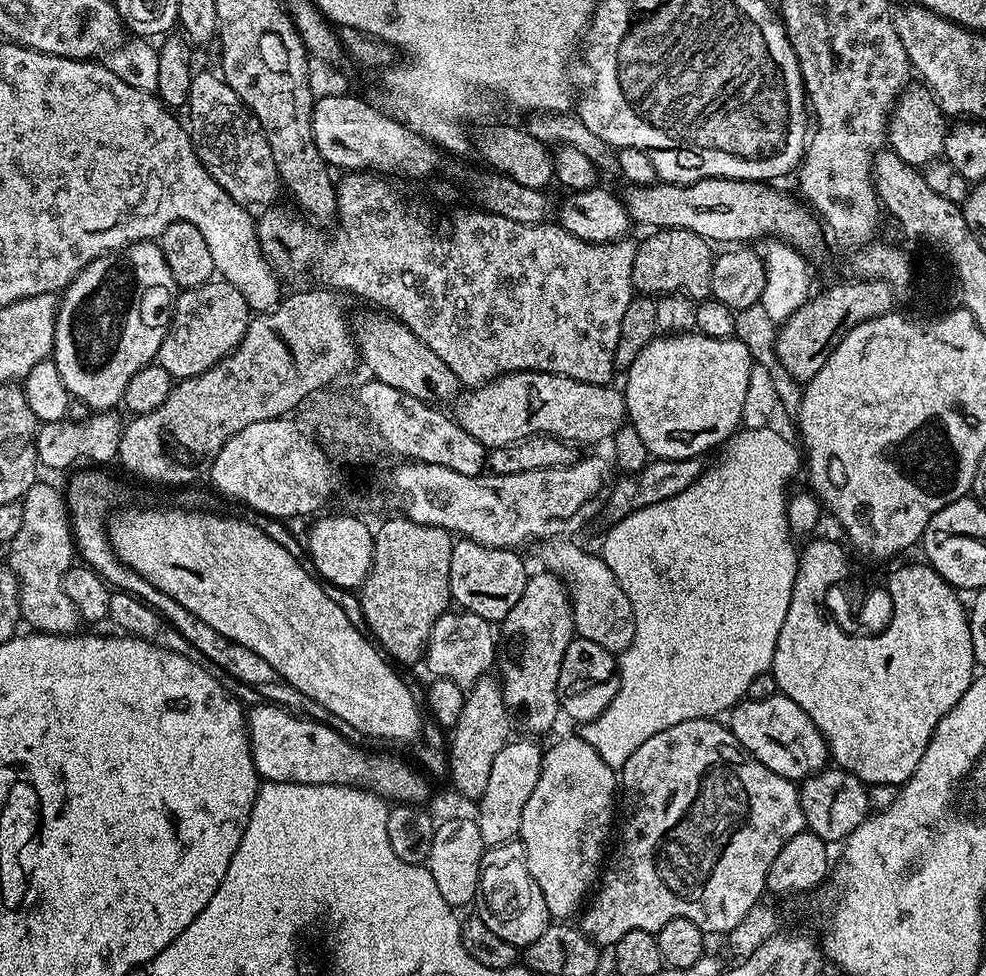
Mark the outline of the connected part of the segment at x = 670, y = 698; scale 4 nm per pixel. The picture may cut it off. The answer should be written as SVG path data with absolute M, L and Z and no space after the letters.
M769 426L766 428L744 428L737 431L736 435L731 440L723 445L722 451L719 453L720 461L717 464L709 463L705 470L695 482L690 486L686 486L686 490L682 490L682 494L674 494L674 498L666 498L666 502L654 502L654 506L646 506L642 510L634 510L634 514L630 514L626 518L615 521L611 525L612 529L604 536L604 549L602 555L606 566L610 566L610 570L614 570L614 578L618 578L618 586L622 586L626 598L630 598L630 606L634 610L634 638L630 642L630 646L626 651L619 653L618 667L620 670L620 685L618 686L618 694L614 694L614 698L610 702L610 706L606 706L606 710L598 718L594 718L589 724L581 724L578 728L578 735L581 740L590 742L590 746L594 746L594 750L598 750L598 754L602 754L602 762L606 762L606 766L610 766L614 770L619 770L624 767L624 763L630 758L630 754L634 754L634 750L638 750L638 746L642 746L642 742L646 742L646 738L654 738L654 734L662 734L662 730L670 730L670 726L678 726L678 722L686 722L687 720L703 720L705 718L716 718L721 714L727 713L729 710L736 707L741 700L745 699L750 690L750 682L754 682L754 678L758 678L758 674L769 671L774 658L774 646L778 646L778 633L782 630L782 622L786 622L786 610L790 610L790 594L794 586L794 578L796 577L796 566L798 563L797 549L792 549L792 540L794 541L793 533L788 531L788 498L790 489L788 483L792 480L792 475L796 471L801 471L802 456L796 448L783 436L780 432L775 432L775 427Z

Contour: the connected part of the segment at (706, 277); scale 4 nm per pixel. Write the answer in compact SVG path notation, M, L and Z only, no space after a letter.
M661 228L636 245L632 286L640 294L683 294L697 302L711 297L710 274L713 245L698 234L681 228Z

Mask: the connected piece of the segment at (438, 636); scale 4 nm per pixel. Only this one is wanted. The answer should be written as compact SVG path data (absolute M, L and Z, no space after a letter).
M449 610L442 613L438 622L434 622L428 639L426 665L433 672L431 675L454 682L465 690L489 675L493 671L492 663L496 660L496 636L492 628L489 621L478 618L478 614L473 612Z

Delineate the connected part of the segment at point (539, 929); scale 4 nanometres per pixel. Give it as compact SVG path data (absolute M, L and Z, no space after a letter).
M502 844L485 851L480 867L479 904L478 914L482 922L486 922L498 938L506 938L506 942L515 944L517 949L523 950L534 942L534 938L542 938L550 917L546 910L546 898L542 898L542 890L538 890L538 882L534 882L528 869L523 844Z

